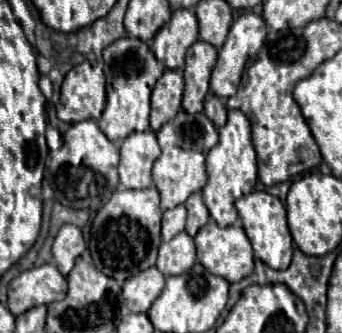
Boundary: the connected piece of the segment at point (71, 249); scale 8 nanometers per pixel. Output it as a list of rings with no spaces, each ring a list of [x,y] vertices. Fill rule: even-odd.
[[[73,224],[61,226],[61,230],[55,236],[53,242],[53,258],[63,276],[67,276],[75,264],[75,258],[81,256],[85,250],[85,240],[81,236],[81,230]]]

